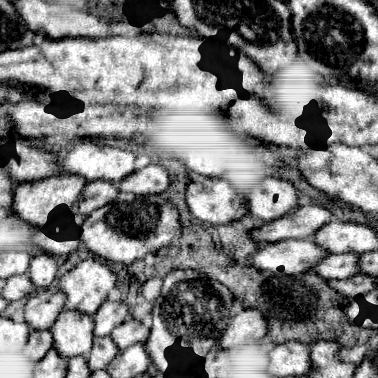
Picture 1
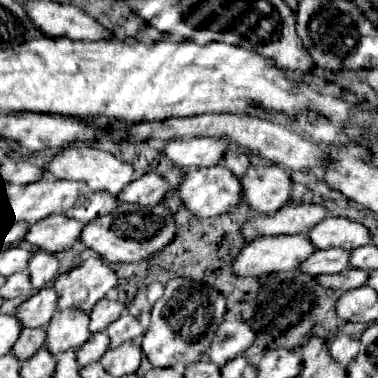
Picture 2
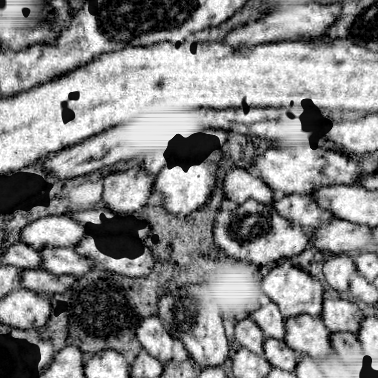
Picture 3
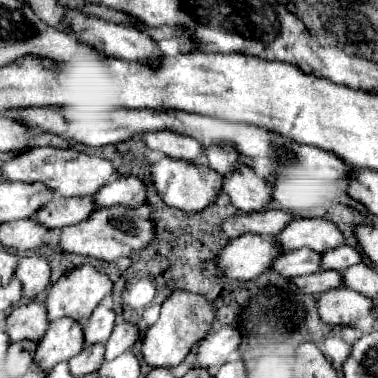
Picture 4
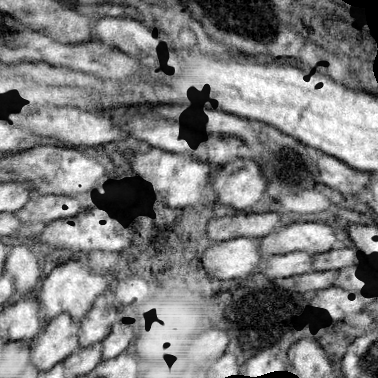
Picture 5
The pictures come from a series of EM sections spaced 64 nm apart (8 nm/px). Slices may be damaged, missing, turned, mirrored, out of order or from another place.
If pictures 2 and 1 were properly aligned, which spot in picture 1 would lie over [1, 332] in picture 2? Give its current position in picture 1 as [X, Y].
[3, 337]

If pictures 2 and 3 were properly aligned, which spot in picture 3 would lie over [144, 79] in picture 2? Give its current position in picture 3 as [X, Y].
[224, 70]

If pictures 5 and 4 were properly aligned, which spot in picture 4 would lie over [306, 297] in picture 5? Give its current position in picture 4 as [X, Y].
[305, 300]

